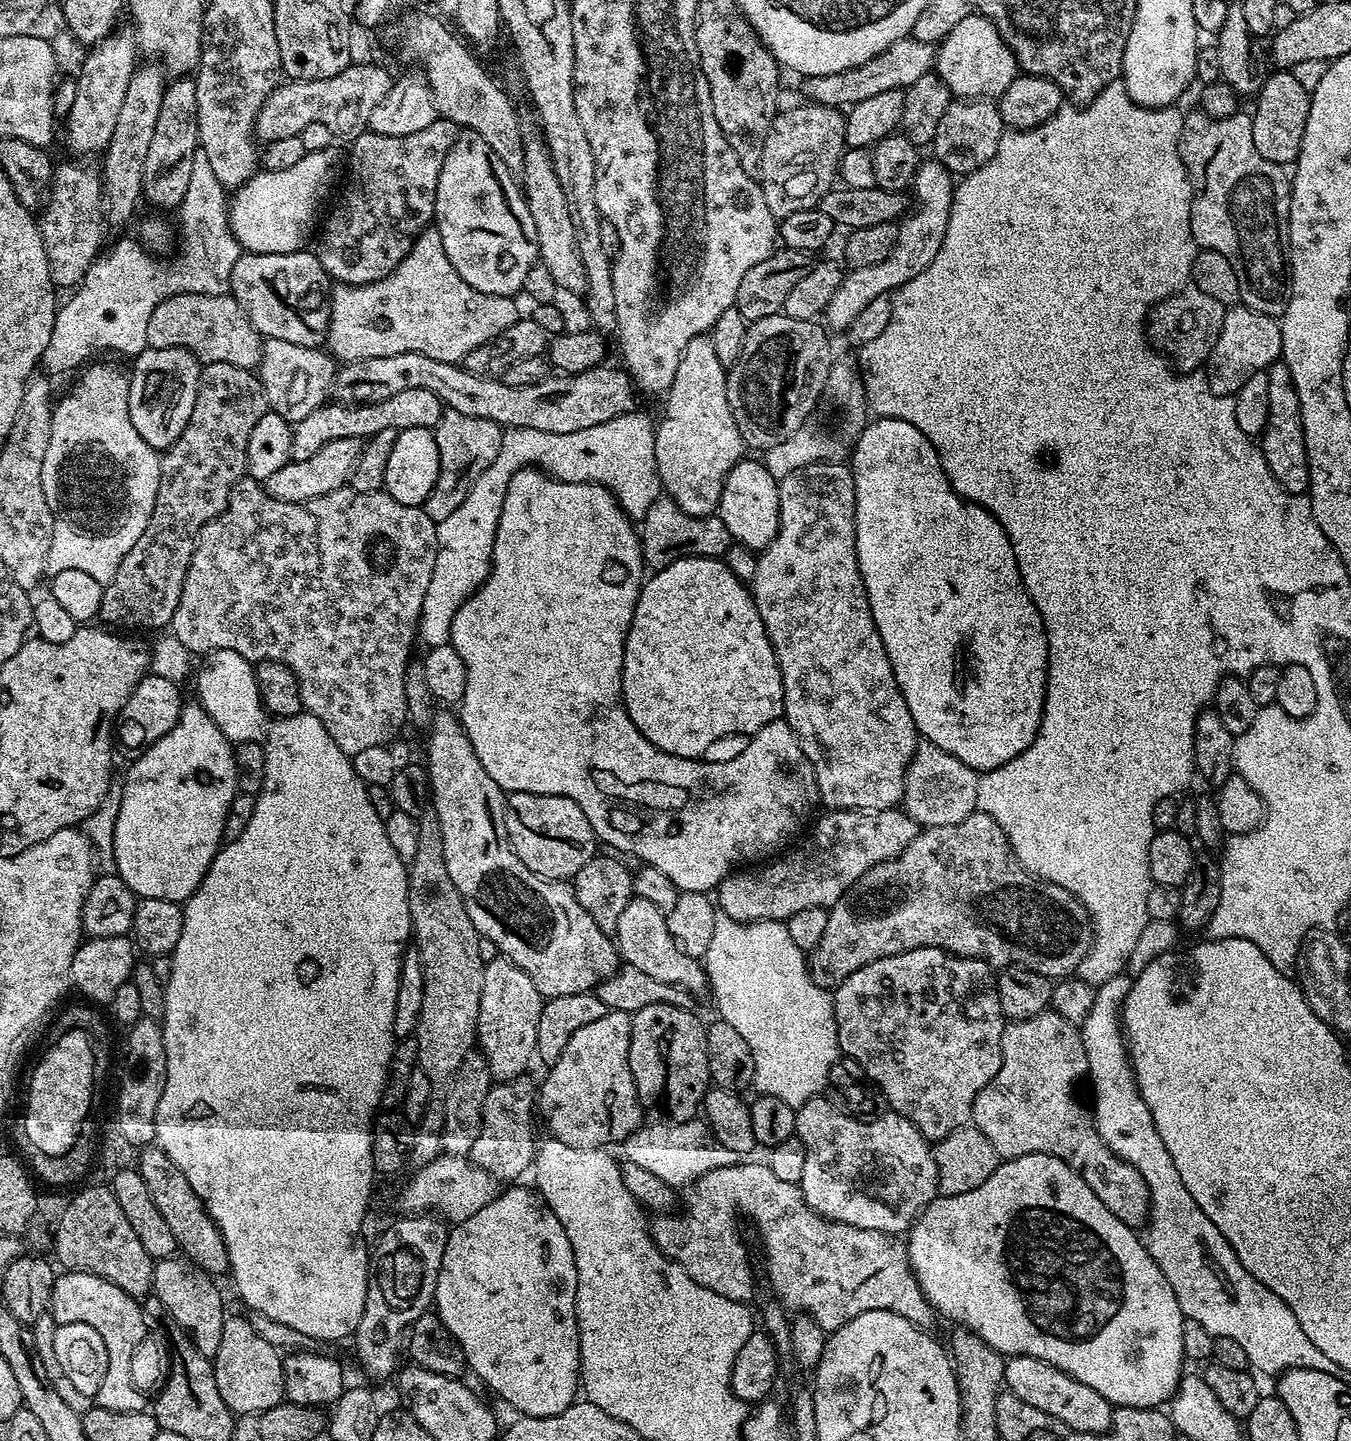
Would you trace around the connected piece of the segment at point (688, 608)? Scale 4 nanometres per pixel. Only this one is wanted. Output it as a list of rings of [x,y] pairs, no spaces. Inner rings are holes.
[[[699,556],[698,558],[682,558],[670,562],[670,566],[657,568],[645,579],[638,602],[634,606],[634,618],[626,638],[624,661],[622,662],[622,690],[624,705],[641,734],[658,750],[675,756],[691,756],[700,758],[711,744],[724,740],[727,736],[744,736],[750,738],[762,726],[781,719],[784,715],[784,687],[782,674],[776,661],[776,652],[772,649],[770,638],[766,634],[766,626],[762,622],[762,614],[758,614],[758,606],[754,602],[749,585],[734,578],[734,570],[724,564],[723,559],[715,556]]]

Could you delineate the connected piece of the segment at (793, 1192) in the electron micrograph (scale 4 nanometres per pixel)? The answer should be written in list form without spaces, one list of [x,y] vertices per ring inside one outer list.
[[[737,1162],[701,1174],[683,1189],[682,1207],[679,1211],[675,1214],[657,1215],[651,1221],[650,1235],[655,1247],[676,1265],[682,1266],[685,1276],[691,1278],[693,1284],[706,1286],[706,1290],[714,1290],[714,1294],[722,1294],[722,1298],[751,1301],[756,1288],[752,1285],[752,1264],[748,1261],[748,1248],[740,1233],[741,1212],[746,1219],[753,1220],[760,1231],[760,1240],[764,1243],[764,1264],[768,1267],[768,1284],[777,1296],[773,1297],[789,1313],[814,1318],[814,1322],[818,1322],[818,1326],[822,1326],[826,1334],[846,1326],[850,1318],[858,1318],[858,1314],[866,1314],[866,1310],[890,1310],[894,1314],[902,1314],[902,1318],[914,1322],[919,1328],[928,1330],[933,1327],[934,1309],[928,1303],[922,1286],[916,1281],[916,1275],[910,1266],[907,1243],[899,1235],[828,1220],[804,1201],[799,1184],[781,1182],[767,1163],[744,1163],[748,1162]]]

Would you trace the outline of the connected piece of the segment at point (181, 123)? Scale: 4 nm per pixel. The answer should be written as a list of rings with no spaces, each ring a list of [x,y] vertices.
[[[190,78],[175,80],[178,81],[171,81],[165,87],[157,125],[154,126],[143,166],[143,199],[158,208],[179,207],[190,182],[193,155],[199,147],[196,83]]]

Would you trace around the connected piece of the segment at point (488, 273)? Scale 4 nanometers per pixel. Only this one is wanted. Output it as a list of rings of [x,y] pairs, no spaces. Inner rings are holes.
[[[467,130],[457,135],[454,146],[444,159],[442,174],[438,174],[434,227],[440,231],[442,246],[446,246],[446,258],[450,258],[454,270],[458,270],[458,274],[462,274],[474,290],[482,290],[482,294],[515,297],[524,287],[526,274],[530,274],[540,258],[534,214],[530,214],[530,206],[517,177],[515,180],[512,176],[515,176],[513,169],[508,168],[498,154],[494,154],[490,142],[477,132]]]

